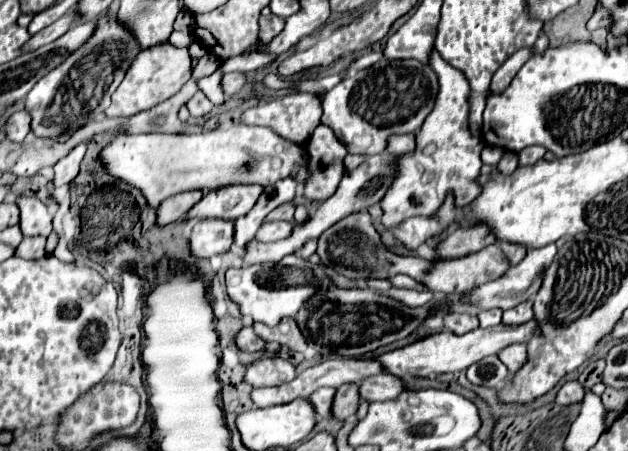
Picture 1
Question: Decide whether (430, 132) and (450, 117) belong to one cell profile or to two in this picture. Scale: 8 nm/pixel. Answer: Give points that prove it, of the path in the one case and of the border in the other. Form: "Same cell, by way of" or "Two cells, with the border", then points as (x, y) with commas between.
Same cell, by way of (440, 122)

